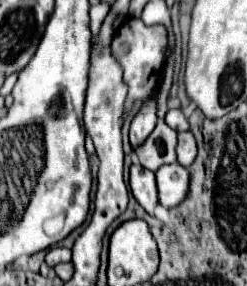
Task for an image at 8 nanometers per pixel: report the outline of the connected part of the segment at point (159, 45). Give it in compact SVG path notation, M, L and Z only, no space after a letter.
M127 19L113 37L111 49L117 57L117 61L123 65L123 79L129 87L129 99L127 99L127 111L131 109L135 99L147 99L153 89L159 85L161 67L165 65L165 47L167 47L167 29L163 25L145 25L141 19Z

